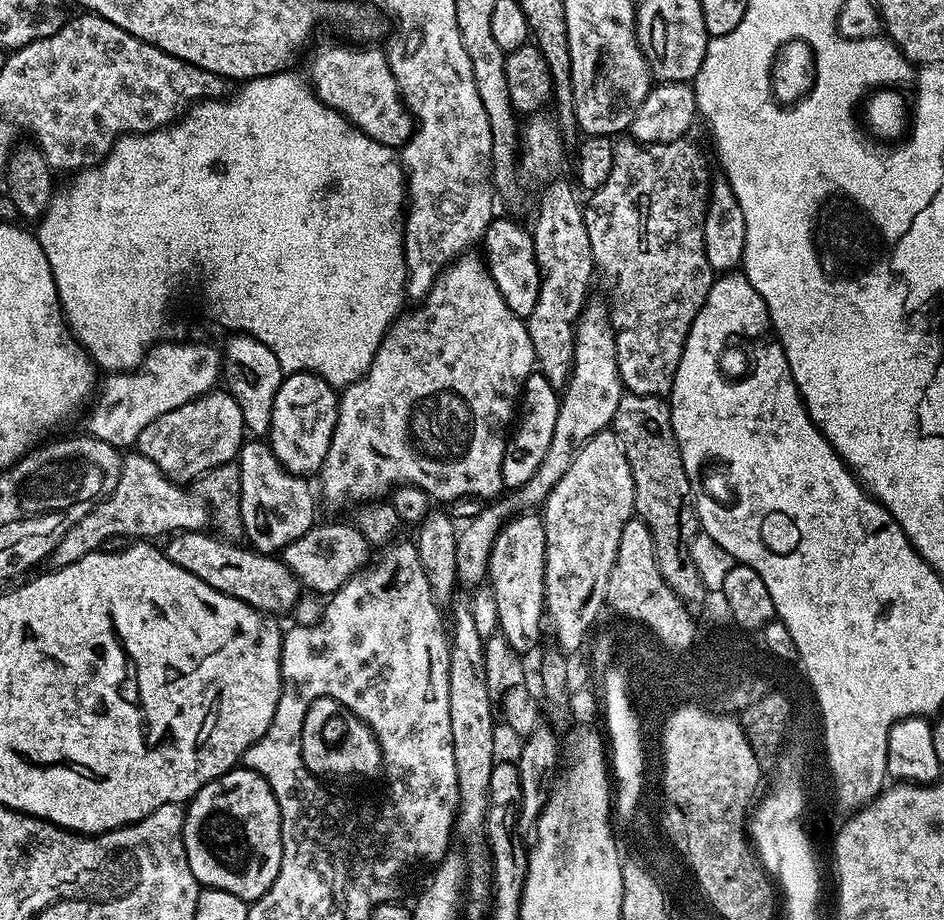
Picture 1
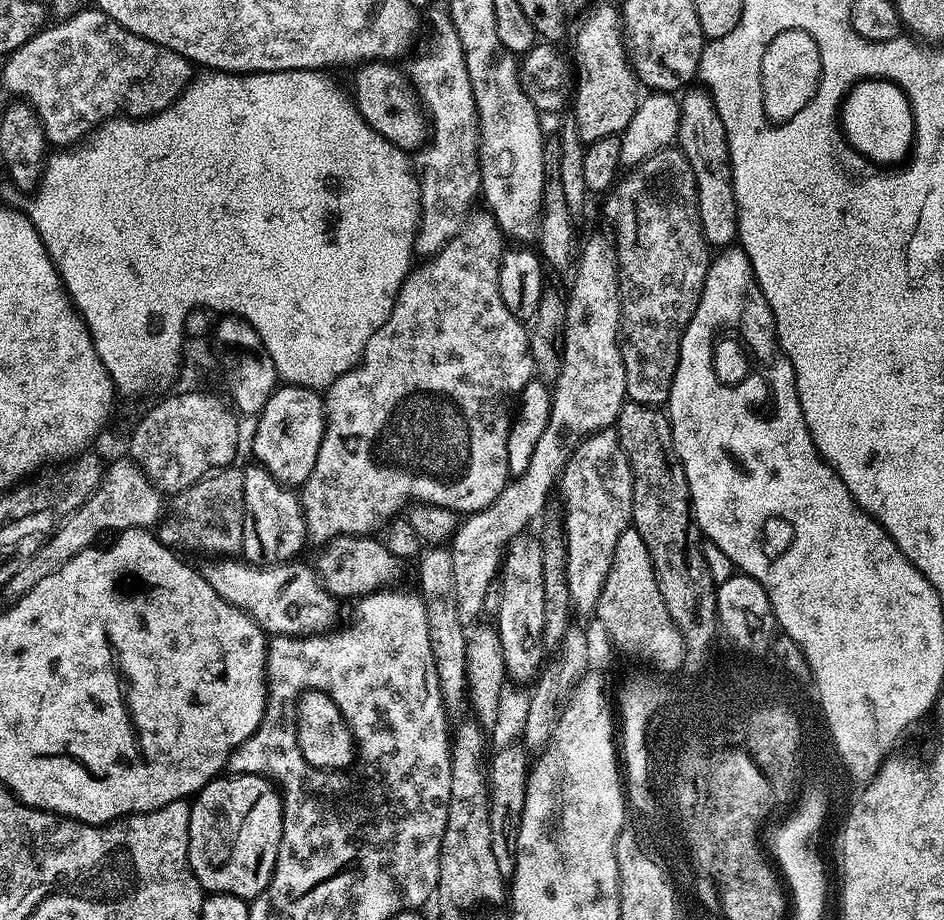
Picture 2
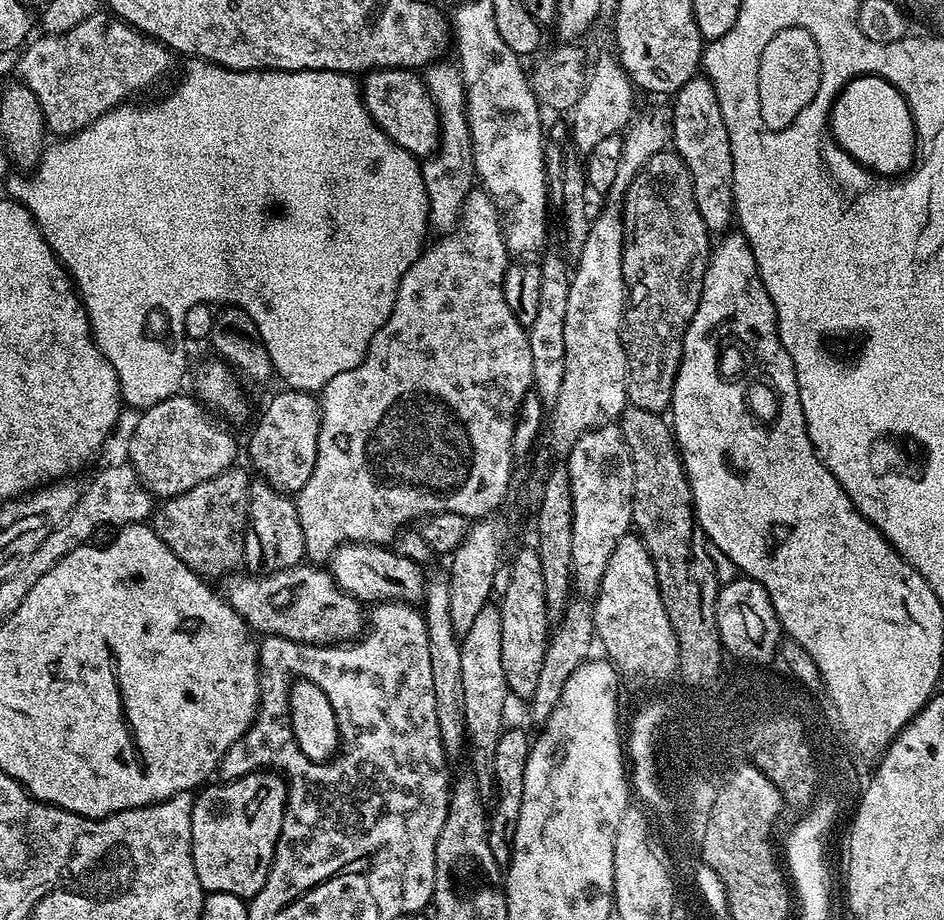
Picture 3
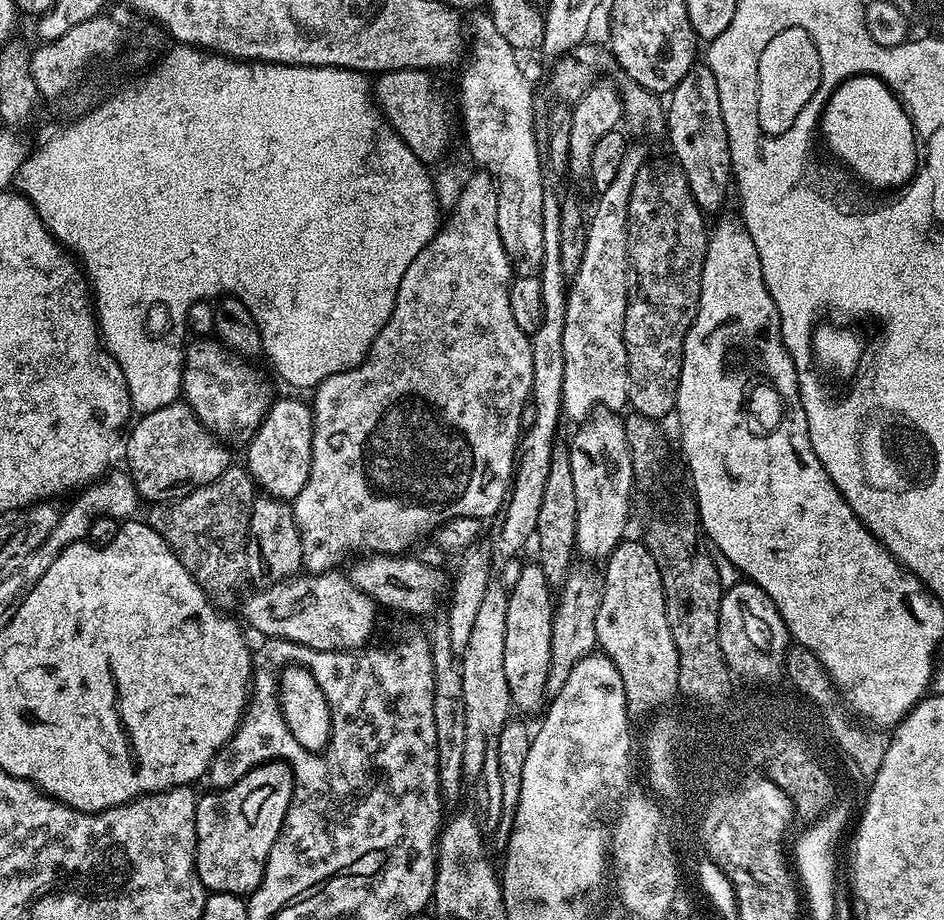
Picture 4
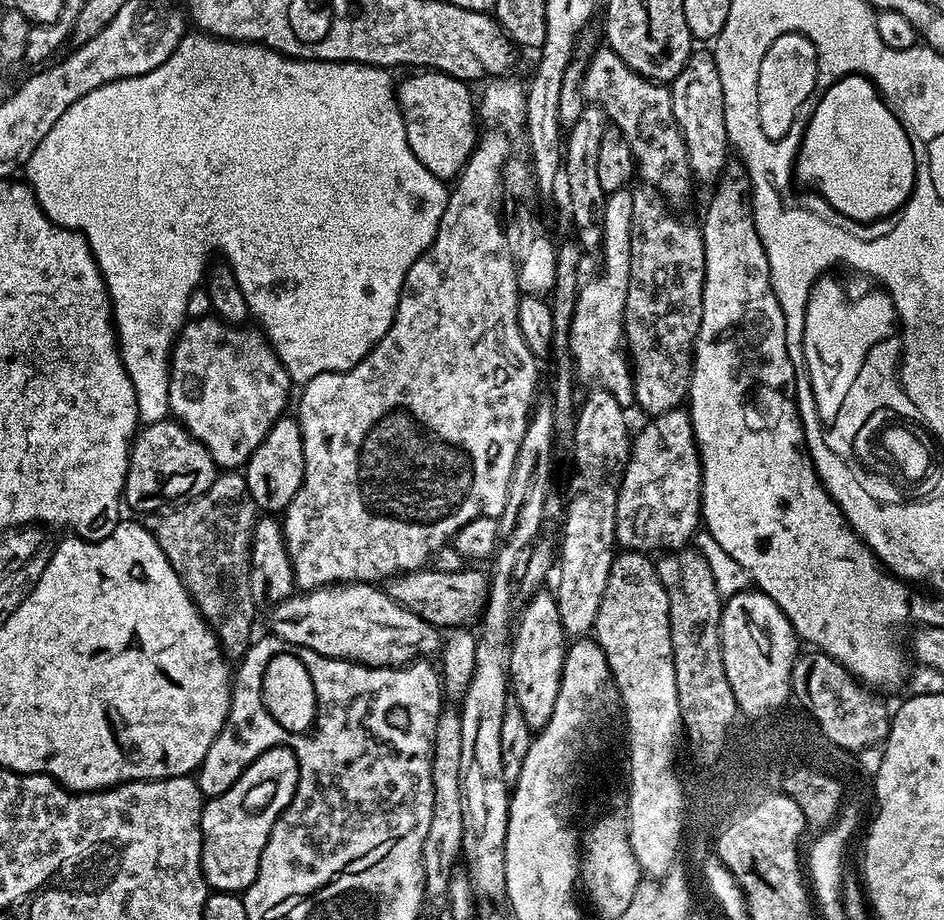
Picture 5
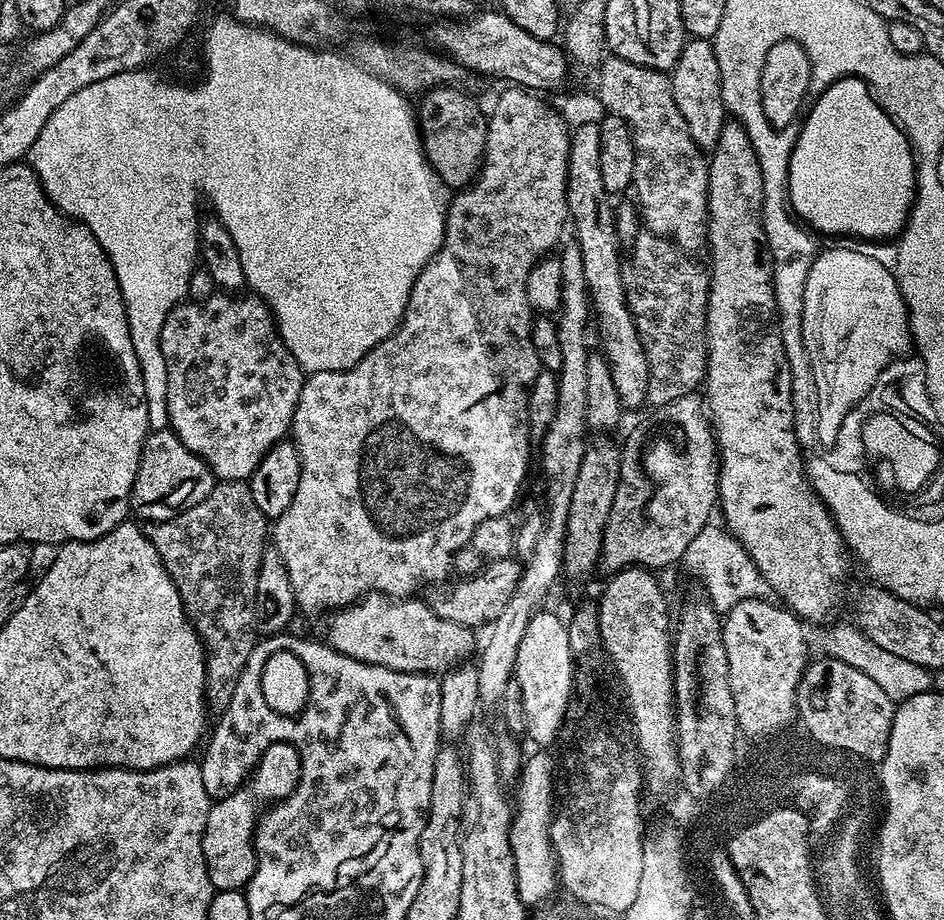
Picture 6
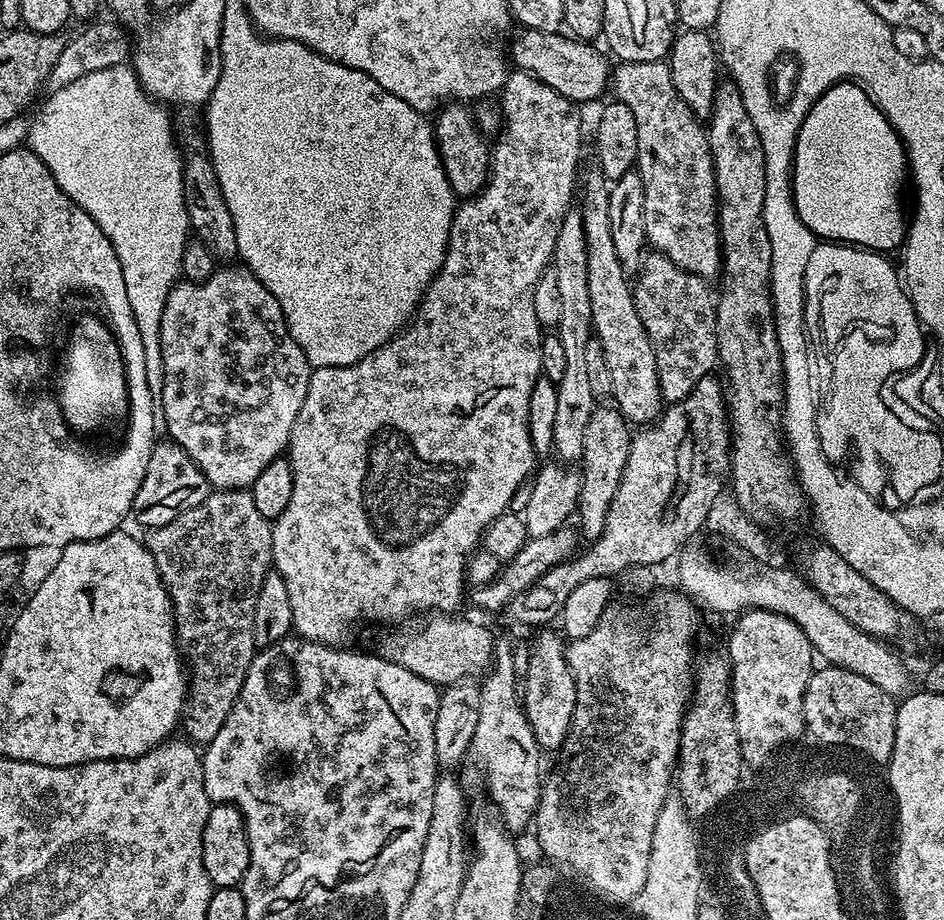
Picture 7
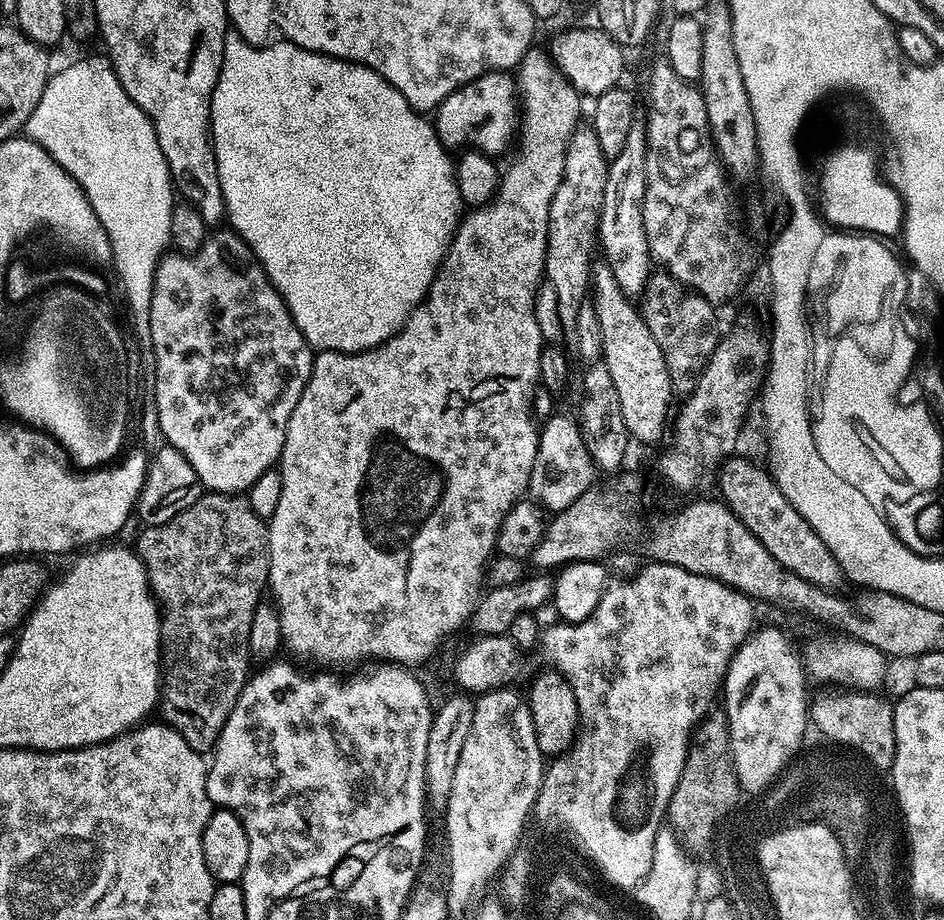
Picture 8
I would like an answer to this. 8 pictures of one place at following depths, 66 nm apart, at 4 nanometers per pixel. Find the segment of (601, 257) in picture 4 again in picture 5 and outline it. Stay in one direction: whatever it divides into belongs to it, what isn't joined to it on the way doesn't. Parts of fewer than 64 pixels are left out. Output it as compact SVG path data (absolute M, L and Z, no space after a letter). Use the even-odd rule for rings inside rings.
M628 188L607 193L600 229L600 273L579 285L573 320L570 322L567 351L575 364L575 375L588 386L604 388L625 406L635 405L632 371L622 351L624 307L630 286L630 222L634 218L634 198Z

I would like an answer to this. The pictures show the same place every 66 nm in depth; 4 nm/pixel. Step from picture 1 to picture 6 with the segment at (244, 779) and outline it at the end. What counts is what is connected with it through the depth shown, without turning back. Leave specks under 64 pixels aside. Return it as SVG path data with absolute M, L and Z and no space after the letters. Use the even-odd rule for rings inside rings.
M275 744L258 757L247 783L213 803L202 834L202 854L213 889L240 890L252 879L256 869L256 821L265 806L285 800L294 791L300 781L300 770L300 752L296 747Z

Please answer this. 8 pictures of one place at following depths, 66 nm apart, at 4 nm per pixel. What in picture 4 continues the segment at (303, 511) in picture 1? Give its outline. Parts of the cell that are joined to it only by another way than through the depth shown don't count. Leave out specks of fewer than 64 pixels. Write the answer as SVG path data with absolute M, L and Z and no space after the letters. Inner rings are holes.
M257 495L250 510L250 530L248 531L248 549L246 550L247 579L253 589L270 588L281 584L283 580L291 580L301 571L304 559L302 558L302 542L298 534L296 519L292 513L291 503L283 500L273 500L271 496Z

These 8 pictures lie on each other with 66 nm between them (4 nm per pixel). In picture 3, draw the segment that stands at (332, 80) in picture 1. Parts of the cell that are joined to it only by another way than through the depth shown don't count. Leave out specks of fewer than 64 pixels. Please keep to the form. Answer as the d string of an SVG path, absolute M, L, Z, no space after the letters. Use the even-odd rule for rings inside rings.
M377 68L363 77L362 99L366 110L372 115L378 127L411 156L428 158L439 148L440 114L436 111L436 103L428 95L428 87L424 84L423 75L406 68Z

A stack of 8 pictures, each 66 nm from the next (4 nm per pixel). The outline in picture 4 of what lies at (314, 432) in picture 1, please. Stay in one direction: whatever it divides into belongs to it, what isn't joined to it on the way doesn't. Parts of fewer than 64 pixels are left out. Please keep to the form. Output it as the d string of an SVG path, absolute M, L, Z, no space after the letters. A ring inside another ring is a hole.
M277 399L264 416L260 427L253 431L247 441L248 461L246 467L252 483L265 496L273 500L291 502L302 494L306 478L310 478L312 461L312 409L300 400Z

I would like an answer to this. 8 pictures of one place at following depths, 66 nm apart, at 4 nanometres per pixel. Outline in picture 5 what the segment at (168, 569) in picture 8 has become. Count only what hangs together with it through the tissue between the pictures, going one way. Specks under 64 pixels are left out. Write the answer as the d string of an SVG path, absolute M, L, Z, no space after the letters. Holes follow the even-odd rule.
M224 470L210 490L146 524L228 658L243 657L254 639L252 623L258 609L250 594L250 550L257 519L258 509L244 475Z

